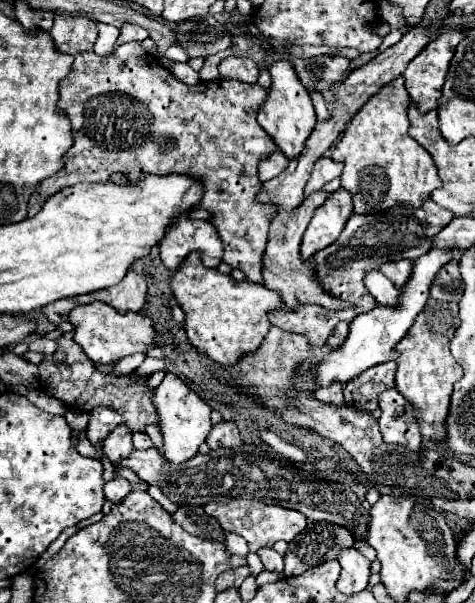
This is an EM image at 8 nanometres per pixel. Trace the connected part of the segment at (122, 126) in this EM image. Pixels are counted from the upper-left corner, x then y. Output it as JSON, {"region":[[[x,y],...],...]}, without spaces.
{"region":[[[55,16],[55,24],[49,30],[55,50],[63,54],[71,54],[73,66],[71,72],[59,82],[59,102],[57,108],[69,116],[73,146],[67,150],[63,168],[41,180],[37,192],[29,200],[29,216],[35,216],[47,196],[53,196],[65,186],[77,182],[107,182],[113,172],[121,172],[129,182],[137,182],[141,176],[149,174],[193,174],[203,182],[205,196],[201,208],[213,212],[213,226],[217,228],[227,262],[231,268],[239,268],[247,274],[251,282],[263,282],[263,252],[267,244],[269,216],[275,206],[259,204],[255,200],[261,182],[257,178],[257,164],[261,158],[273,154],[277,146],[267,136],[267,132],[257,124],[257,112],[263,104],[267,91],[259,84],[245,84],[239,80],[211,80],[199,82],[195,86],[187,86],[179,82],[167,68],[159,66],[159,62],[143,52],[141,42],[121,44],[111,56],[97,56],[93,52],[95,44],[95,22],[87,16]]]}

